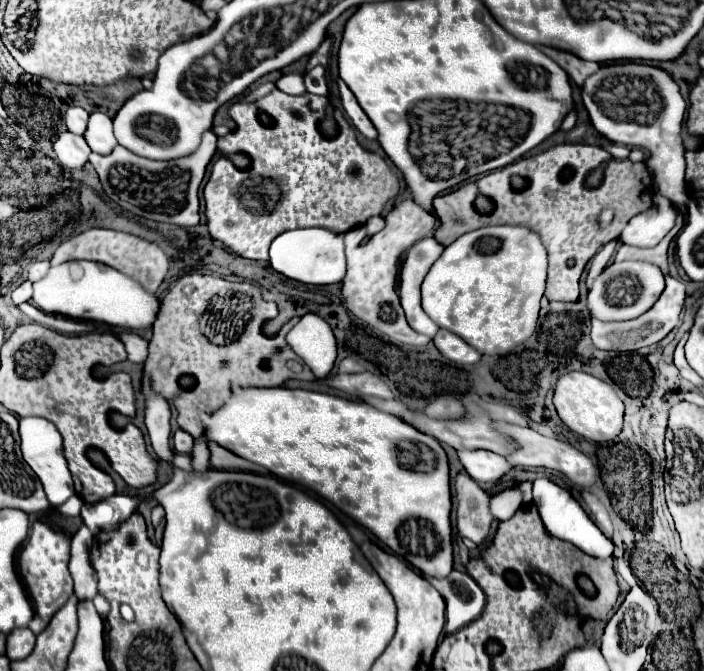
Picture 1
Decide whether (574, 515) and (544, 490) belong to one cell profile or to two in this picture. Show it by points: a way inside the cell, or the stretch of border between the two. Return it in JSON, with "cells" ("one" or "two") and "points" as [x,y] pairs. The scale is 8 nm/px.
{"cells":"one","points":[[556,509]]}

